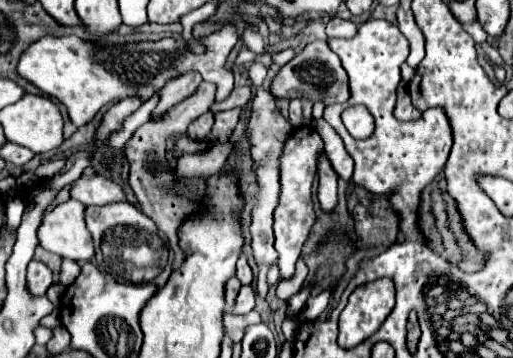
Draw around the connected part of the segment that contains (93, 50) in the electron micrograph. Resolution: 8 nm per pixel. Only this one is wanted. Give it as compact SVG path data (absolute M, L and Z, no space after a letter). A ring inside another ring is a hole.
M225 22L217 32L199 38L197 42L205 46L203 54L193 54L189 46L183 42L183 38L163 38L157 42L105 46L101 42L81 40L77 36L47 36L43 40L37 40L37 44L31 44L31 48L23 52L17 72L49 96L63 102L69 110L73 124L81 128L89 124L95 118L95 114L109 102L117 102L127 96L137 96L143 102L147 102L171 78L177 78L185 72L197 72L203 76L205 82L217 84L215 100L225 100L233 90L233 74L223 72L223 62L227 60L237 40L239 36L235 22Z

